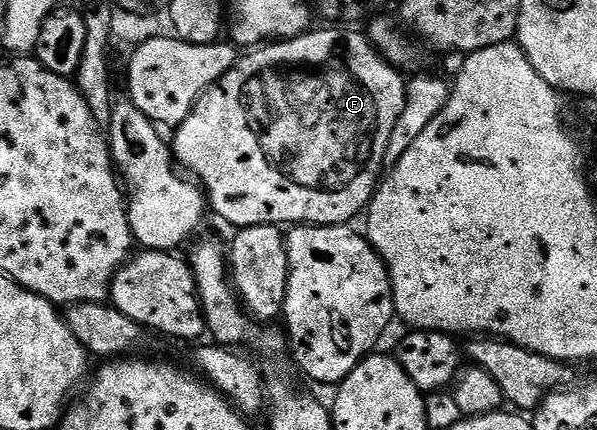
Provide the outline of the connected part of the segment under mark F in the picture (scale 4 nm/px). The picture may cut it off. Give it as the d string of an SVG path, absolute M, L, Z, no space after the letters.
M317 28L311 29L309 32L299 34L297 38L287 38L285 40L274 40L269 44L263 44L257 48L251 49L249 52L235 61L234 66L224 75L224 77L215 82L201 98L198 99L198 103L194 105L194 108L189 116L184 119L181 124L173 131L174 142L172 138L172 153L174 155L174 161L183 171L189 172L200 183L201 189L204 191L206 201L209 209L214 210L227 222L228 225L234 226L233 228L241 228L244 226L277 226L279 228L285 227L285 222L289 224L297 224L299 226L345 226L353 223L353 218L363 213L369 207L370 201L374 199L374 192L380 185L380 179L384 174L384 167L386 166L386 149L388 148L388 140L392 140L392 128L396 128L396 120L400 120L400 116L404 112L404 104L406 103L406 83L407 79L402 78L403 71L399 67L395 66L393 62L386 61L385 58L379 54L378 49L374 47L374 43L370 41L369 37L365 33L362 34L361 29L358 28L338 28L342 30L317 30Z

